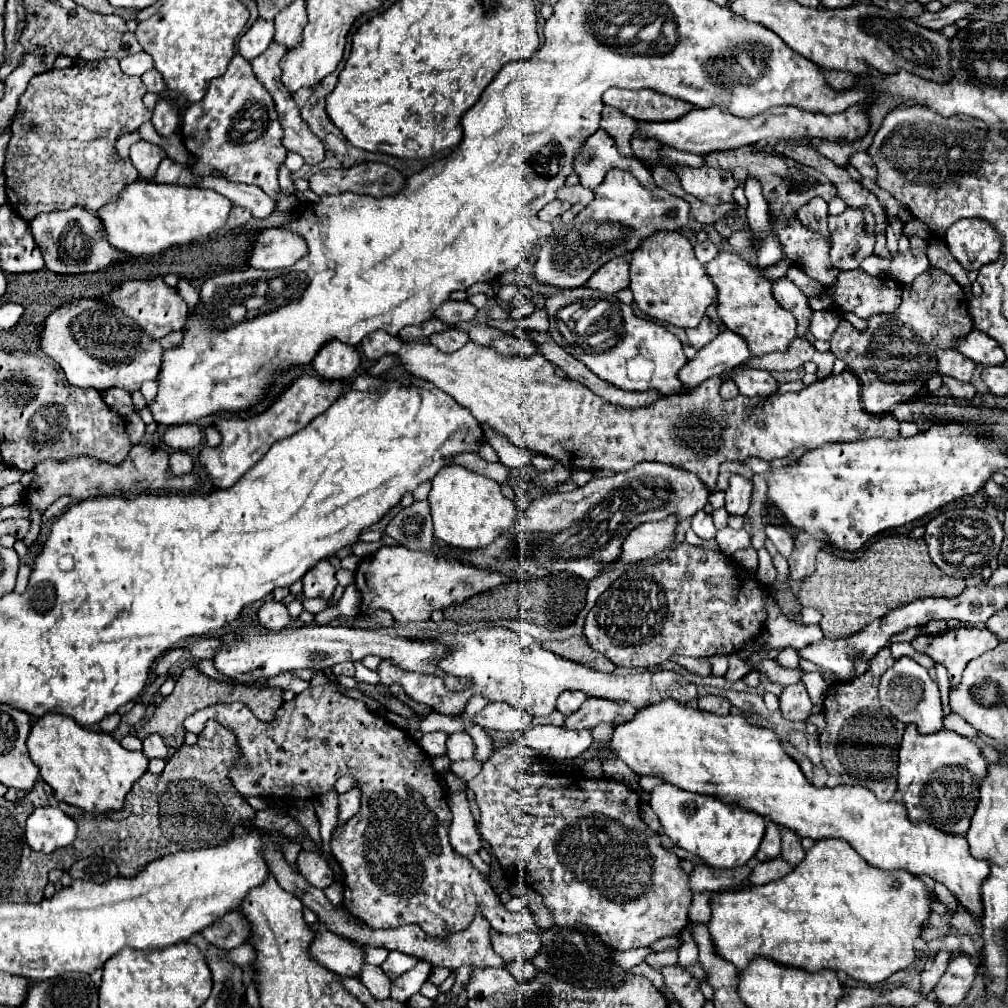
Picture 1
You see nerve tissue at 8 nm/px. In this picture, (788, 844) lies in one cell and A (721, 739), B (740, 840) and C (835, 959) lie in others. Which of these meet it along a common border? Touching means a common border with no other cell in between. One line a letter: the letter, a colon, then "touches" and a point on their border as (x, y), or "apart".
A: touches (792, 830)
B: apart
C: touches (801, 860)

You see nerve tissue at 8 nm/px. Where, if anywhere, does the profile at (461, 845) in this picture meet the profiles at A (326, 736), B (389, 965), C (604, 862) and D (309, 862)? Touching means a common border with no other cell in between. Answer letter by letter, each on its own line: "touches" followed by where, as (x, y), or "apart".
A: touches (452, 847)
B: apart
C: touches (480, 834)
D: apart

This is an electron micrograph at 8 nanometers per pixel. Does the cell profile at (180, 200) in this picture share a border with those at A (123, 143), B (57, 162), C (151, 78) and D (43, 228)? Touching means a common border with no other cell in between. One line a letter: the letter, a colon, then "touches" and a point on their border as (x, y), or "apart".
A: apart
B: touches (118, 194)
C: apart
D: touches (109, 241)

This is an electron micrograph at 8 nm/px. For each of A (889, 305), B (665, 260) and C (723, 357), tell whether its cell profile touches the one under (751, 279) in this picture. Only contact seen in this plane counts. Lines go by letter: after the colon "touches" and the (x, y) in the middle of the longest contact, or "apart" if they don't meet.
A: apart
B: touches (712, 282)
C: touches (742, 338)

